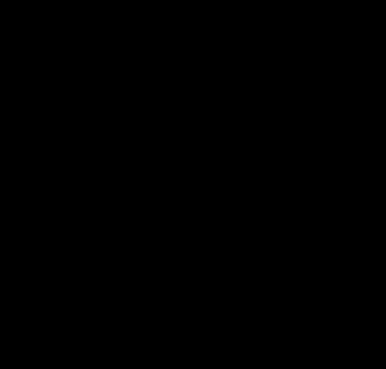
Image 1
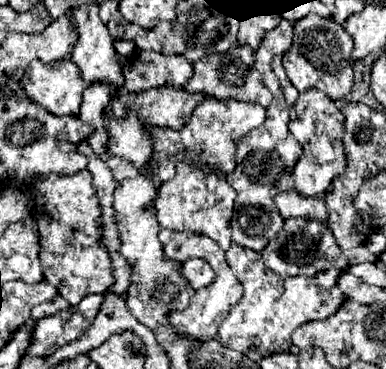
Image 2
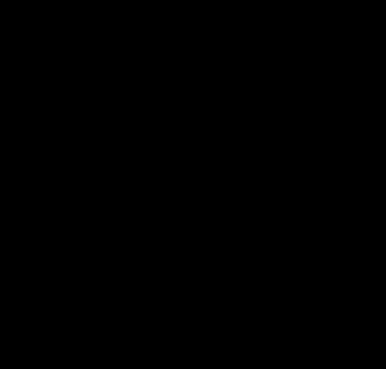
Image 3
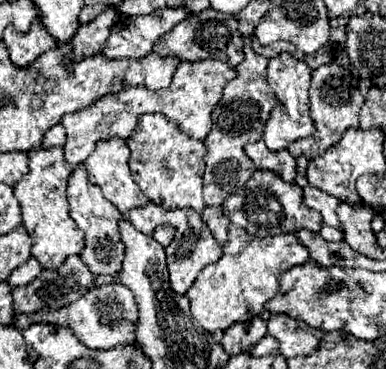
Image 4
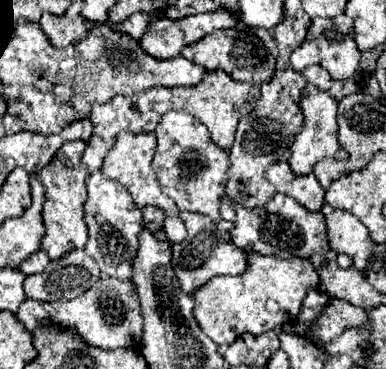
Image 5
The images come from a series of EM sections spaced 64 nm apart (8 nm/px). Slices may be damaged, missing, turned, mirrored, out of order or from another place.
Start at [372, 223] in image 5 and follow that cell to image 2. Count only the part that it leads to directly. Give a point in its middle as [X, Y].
[384, 197]

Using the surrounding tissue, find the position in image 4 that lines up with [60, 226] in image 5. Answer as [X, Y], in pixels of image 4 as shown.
[49, 233]

